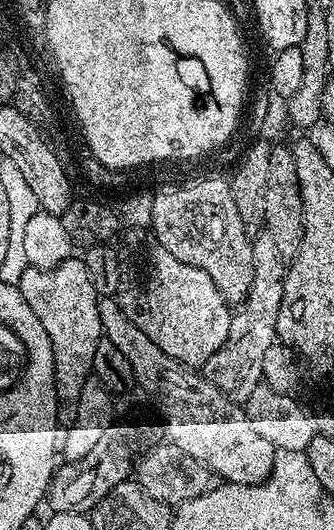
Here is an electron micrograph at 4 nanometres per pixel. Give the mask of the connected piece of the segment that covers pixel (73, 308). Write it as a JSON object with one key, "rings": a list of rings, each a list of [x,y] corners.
{"rings":[[[69,258],[53,268],[29,266],[19,286],[22,298],[30,302],[30,310],[34,310],[42,330],[46,330],[46,338],[50,338],[56,379],[56,423],[70,425],[76,417],[78,398],[82,398],[82,386],[93,375],[94,350],[98,350],[102,338],[100,305],[90,274],[86,274],[83,259]]]}

